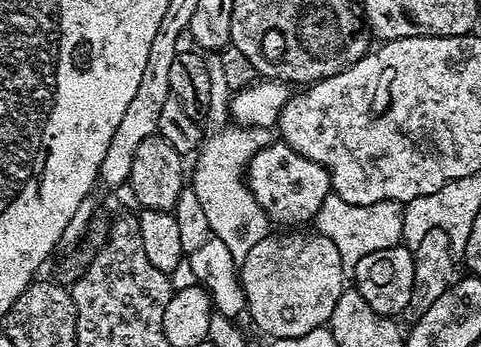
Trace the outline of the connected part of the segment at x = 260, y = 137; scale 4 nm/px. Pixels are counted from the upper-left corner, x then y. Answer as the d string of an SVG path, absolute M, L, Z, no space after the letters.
M236 123L232 124L231 127L232 129L219 129L212 137L210 134L204 140L197 156L194 158L194 161L196 161L193 188L201 201L202 207L205 209L206 218L209 219L212 231L224 241L225 246L229 247L229 251L235 256L235 260L240 263L243 262L249 251L261 239L265 239L269 233L267 212L263 210L261 203L257 203L257 199L252 195L251 188L247 186L246 176L248 163L266 145L272 144L273 133L270 128L244 127Z

